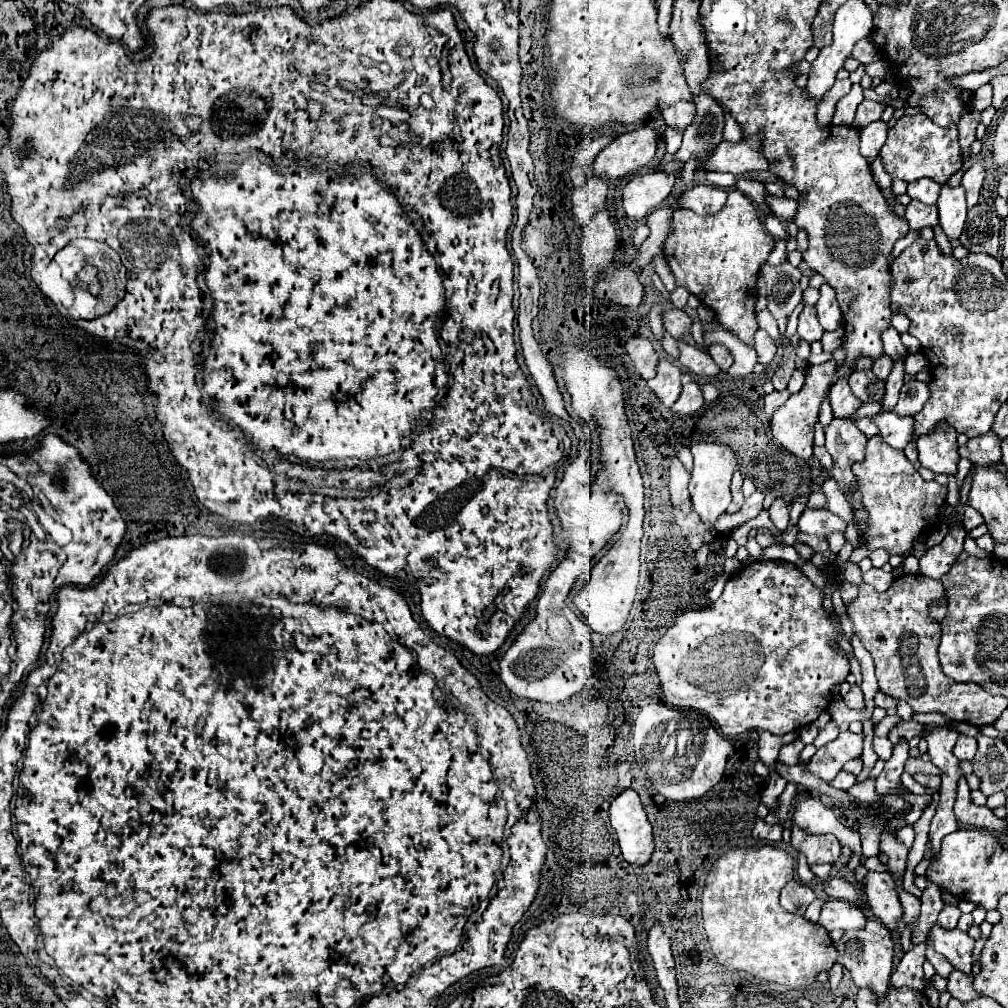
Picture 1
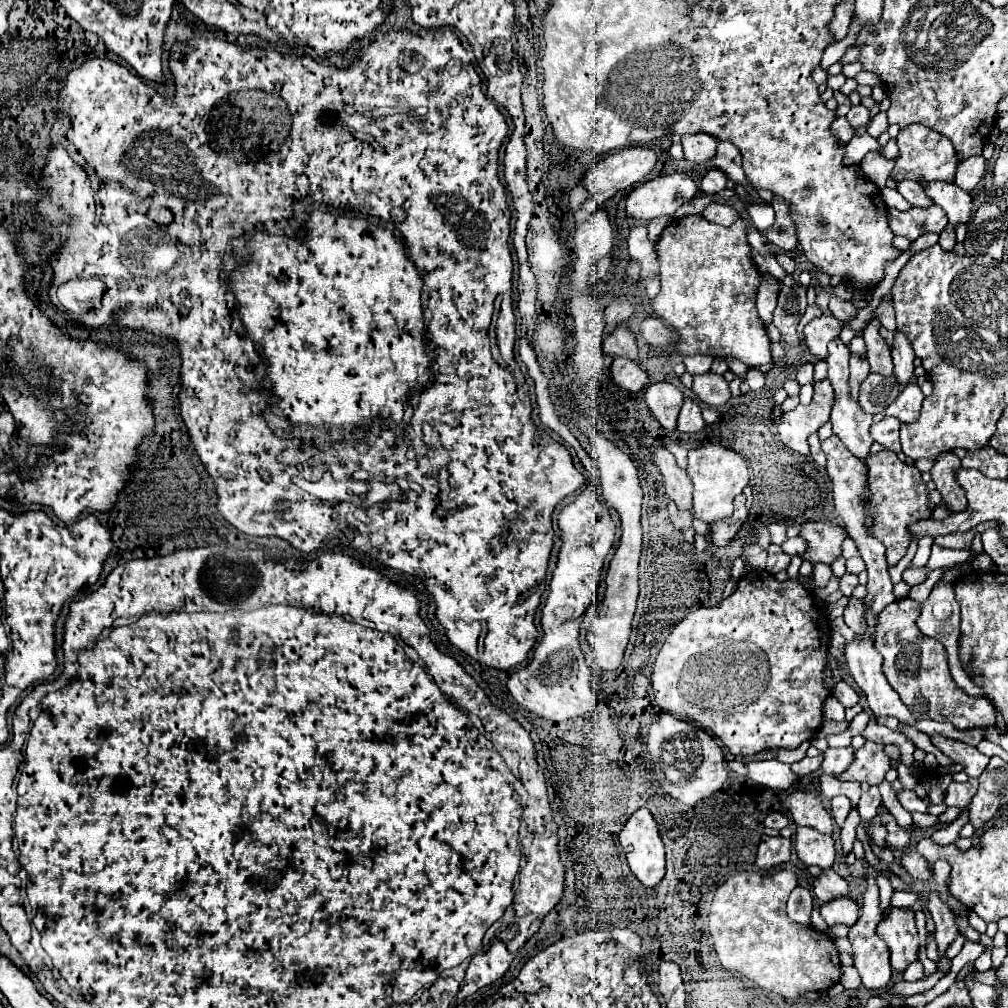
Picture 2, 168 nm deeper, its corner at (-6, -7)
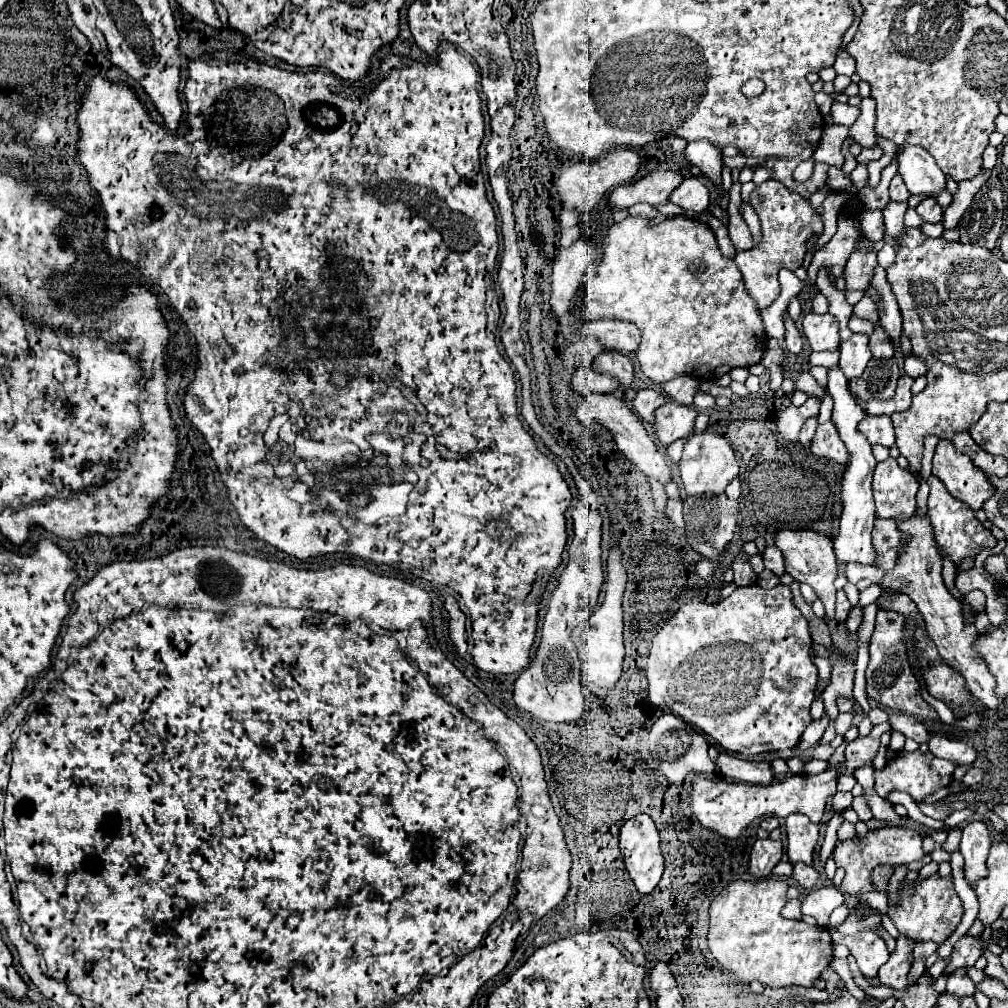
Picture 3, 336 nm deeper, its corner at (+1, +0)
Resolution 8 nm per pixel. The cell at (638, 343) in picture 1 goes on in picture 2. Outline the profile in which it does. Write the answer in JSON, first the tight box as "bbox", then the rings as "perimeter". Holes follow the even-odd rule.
{"bbox":[611,358,647,392],"perimeter":[[[615,358],[611,362],[611,378],[617,386],[629,392],[641,392],[647,384],[647,374],[641,370],[637,362],[631,362],[627,358]]]}

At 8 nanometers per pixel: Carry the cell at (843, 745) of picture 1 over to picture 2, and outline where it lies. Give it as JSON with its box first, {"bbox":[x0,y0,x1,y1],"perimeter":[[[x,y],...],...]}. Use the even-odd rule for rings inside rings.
{"bbox":[823,748,853,774],"perimeter":[[[827,748],[823,752],[823,766],[825,774],[841,774],[853,762],[853,748]]]}

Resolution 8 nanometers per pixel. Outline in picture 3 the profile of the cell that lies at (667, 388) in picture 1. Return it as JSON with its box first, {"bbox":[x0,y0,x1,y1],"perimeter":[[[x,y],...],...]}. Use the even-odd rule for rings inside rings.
{"bbox":[634,389,668,421],"perimeter":[[[642,389],[636,393],[634,397],[634,411],[638,413],[638,417],[642,417],[644,421],[654,421],[654,411],[668,403],[668,397],[654,391],[654,389]]]}

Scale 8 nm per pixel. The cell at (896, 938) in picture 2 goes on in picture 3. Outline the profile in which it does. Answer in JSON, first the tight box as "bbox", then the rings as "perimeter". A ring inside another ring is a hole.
{"bbox":[878,935,916,989],"perimeter":[[[900,935],[896,939],[896,949],[890,953],[888,961],[880,967],[880,973],[878,973],[880,983],[886,983],[886,985],[896,987],[896,989],[906,987],[910,963],[914,959],[914,955],[912,955],[914,945],[916,945],[916,941],[908,939],[906,935]]]}

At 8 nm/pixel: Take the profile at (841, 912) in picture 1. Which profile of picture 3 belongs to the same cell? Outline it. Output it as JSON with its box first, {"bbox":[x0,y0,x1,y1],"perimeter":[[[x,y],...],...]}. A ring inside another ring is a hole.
{"bbox":[802,885,844,927],"perimeter":[[[826,885],[826,887],[812,891],[802,901],[802,913],[812,915],[818,921],[818,925],[826,927],[830,913],[840,905],[844,905],[844,895],[836,887],[832,889],[832,885]]]}

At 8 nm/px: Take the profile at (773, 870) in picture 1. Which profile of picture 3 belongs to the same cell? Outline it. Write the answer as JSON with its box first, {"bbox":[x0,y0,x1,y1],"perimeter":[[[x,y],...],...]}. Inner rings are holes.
{"bbox":[708,877,832,987],"perimeter":[[[766,877],[754,881],[732,881],[726,889],[722,889],[714,901],[710,903],[710,931],[708,931],[708,947],[716,961],[732,971],[740,981],[758,979],[764,987],[784,987],[784,985],[804,985],[812,987],[820,973],[830,965],[832,959],[832,939],[826,927],[808,925],[804,921],[792,921],[782,917],[782,907],[786,905],[786,879]]]}

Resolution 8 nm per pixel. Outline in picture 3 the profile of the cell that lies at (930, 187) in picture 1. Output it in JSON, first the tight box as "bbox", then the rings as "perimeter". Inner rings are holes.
{"bbox":[890,175,910,201],"perimeter":[[[896,175],[892,179],[892,183],[890,183],[890,199],[892,201],[908,201],[910,199],[910,191],[902,183],[902,177],[900,175]]]}

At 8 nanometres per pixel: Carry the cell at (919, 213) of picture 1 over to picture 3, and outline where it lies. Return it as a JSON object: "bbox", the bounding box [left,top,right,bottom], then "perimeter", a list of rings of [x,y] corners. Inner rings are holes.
{"bbox":[916,197,942,223],"perimeter":[[[926,197],[920,201],[920,205],[916,207],[916,213],[928,221],[928,223],[938,223],[942,221],[942,207],[938,205],[938,201],[934,197]]]}

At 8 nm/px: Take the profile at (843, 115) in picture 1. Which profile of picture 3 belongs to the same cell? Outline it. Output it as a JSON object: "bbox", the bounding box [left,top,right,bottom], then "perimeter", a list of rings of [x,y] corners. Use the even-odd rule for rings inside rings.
{"bbox":[832,103,858,127],"perimeter":[[[834,103],[832,105],[832,117],[834,117],[834,123],[850,127],[856,121],[856,117],[858,117],[858,109],[856,109],[856,105]]]}

